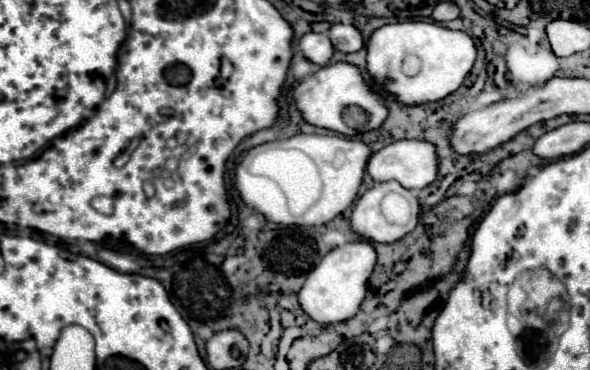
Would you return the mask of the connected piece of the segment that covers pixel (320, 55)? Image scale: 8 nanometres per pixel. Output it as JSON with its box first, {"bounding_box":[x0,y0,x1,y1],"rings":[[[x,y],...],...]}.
{"bounding_box":[300,32,336,66],"rings":[[[318,32],[304,34],[300,38],[300,50],[308,60],[320,66],[328,64],[328,60],[336,52],[336,48],[332,48],[332,40],[328,40],[328,34],[318,34]]]}

